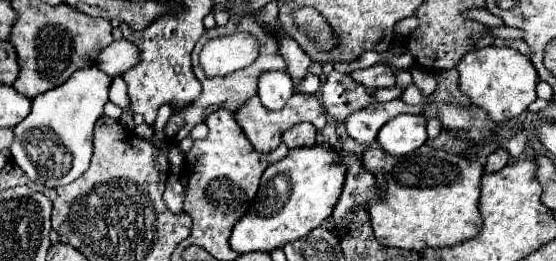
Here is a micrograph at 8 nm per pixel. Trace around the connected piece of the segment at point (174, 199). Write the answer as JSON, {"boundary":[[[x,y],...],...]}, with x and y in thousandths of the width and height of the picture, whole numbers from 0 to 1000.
{"boundary":[[[308,670],[300,686],[300,724],[293,739],[293,770],[300,785],[304,808],[311,816],[326,816],[329,808],[329,709],[322,701],[322,686],[315,670]]]}

